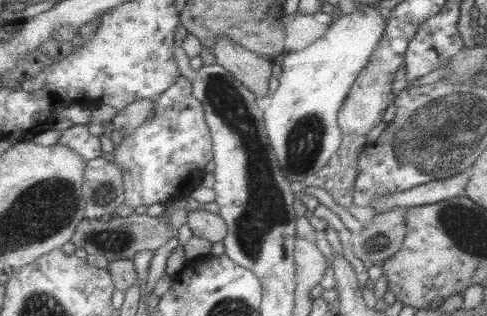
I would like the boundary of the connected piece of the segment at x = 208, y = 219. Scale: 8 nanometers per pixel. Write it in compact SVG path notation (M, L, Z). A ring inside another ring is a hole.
M191 210L187 214L184 233L189 236L204 238L213 244L225 238L227 226L217 213L206 210Z

